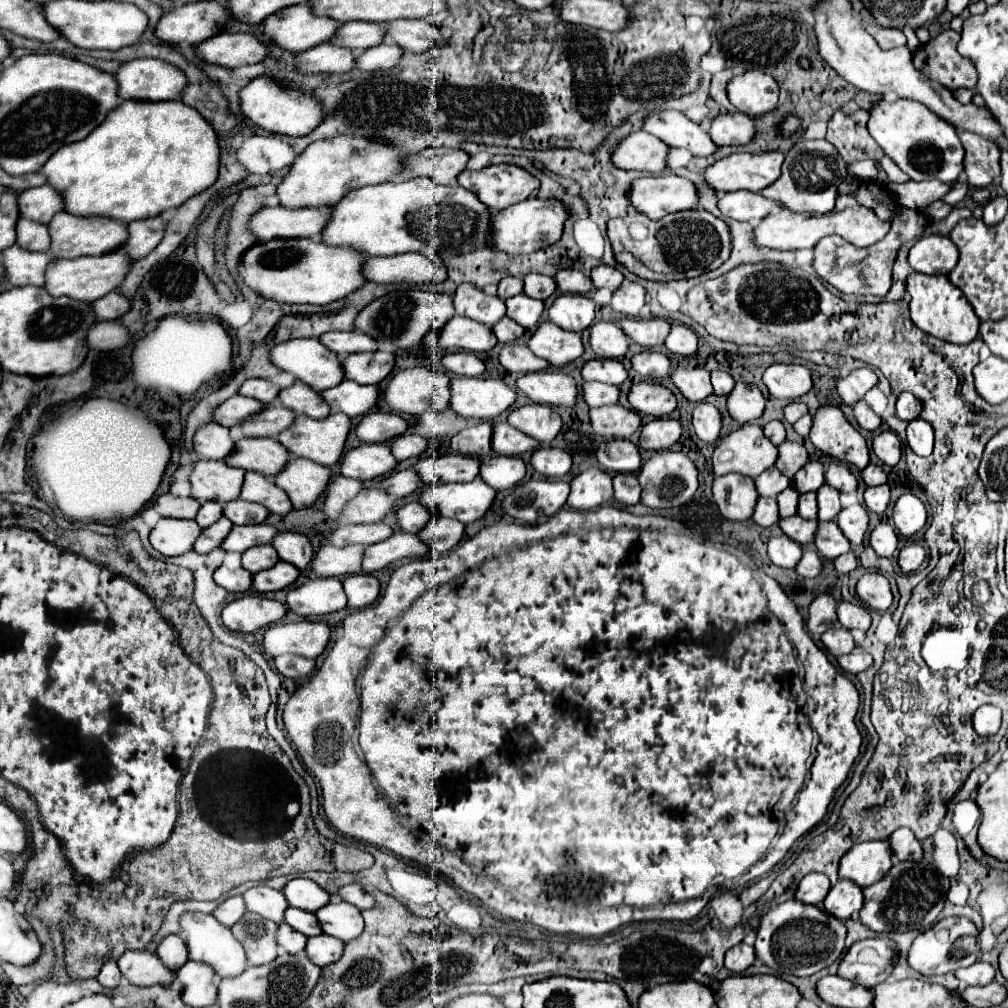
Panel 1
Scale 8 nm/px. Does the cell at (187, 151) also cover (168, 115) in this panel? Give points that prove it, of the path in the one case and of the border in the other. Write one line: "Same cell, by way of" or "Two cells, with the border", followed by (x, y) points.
Same cell, by way of (175, 134)

